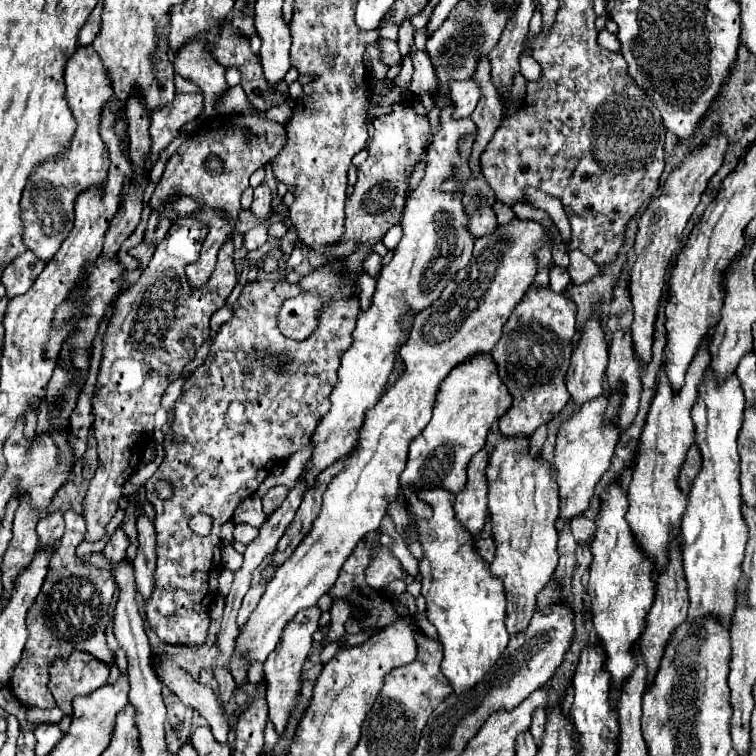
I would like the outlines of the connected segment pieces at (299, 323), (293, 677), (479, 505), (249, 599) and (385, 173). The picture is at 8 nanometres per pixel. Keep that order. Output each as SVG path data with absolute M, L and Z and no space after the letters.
M300 294L294 300L284 302L280 314L278 314L278 324L284 336L292 340L304 340L308 338L320 318L320 310L324 308L322 300L316 294Z
M304 608L300 614L296 614L288 626L284 626L282 638L276 646L276 650L266 658L264 662L264 682L266 682L266 702L270 708L270 720L276 726L276 732L284 732L288 716L296 704L296 696L300 694L300 670L302 664L308 656L308 650L312 646L312 634L318 630L318 618L320 618L320 608Z
M482 448L478 454L472 456L468 464L468 482L464 490L454 498L456 518L474 536L484 528L486 522L486 504L488 504L486 466L488 466L488 452Z
M260 580L260 584L256 584L256 586L254 586L252 590L248 590L248 594L244 596L244 600L242 600L242 608L240 608L240 612L238 612L238 628L240 628L240 630L244 628L248 616L252 614L252 610L256 608L256 604L260 602L264 590L266 590L266 588L264 588L264 584L262 584L262 580Z
M394 102L390 114L374 118L374 128L376 130L368 148L368 158L358 166L358 182L354 186L354 194L346 200L346 232L344 242L340 242L340 250L336 250L340 258L354 254L360 244L374 246L394 224L400 222L408 196L410 174L420 162L432 132L428 116L416 114L412 102Z

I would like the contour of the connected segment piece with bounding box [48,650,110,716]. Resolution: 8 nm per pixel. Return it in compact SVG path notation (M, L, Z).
M74 650L68 658L54 658L48 672L48 688L56 706L64 712L64 716L72 716L72 698L104 686L110 676L110 666L88 652Z

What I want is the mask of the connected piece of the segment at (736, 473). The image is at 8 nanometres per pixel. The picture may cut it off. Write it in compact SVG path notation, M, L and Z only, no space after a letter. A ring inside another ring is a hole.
M708 366L700 382L700 394L692 406L694 440L702 454L702 470L692 480L688 506L680 524L684 538L684 572L690 594L690 622L706 614L716 614L720 622L728 626L732 610L736 608L736 582L740 580L740 562L744 560L748 542L748 528L740 512L740 456L736 448L744 404L744 390L736 372L728 374L722 382Z

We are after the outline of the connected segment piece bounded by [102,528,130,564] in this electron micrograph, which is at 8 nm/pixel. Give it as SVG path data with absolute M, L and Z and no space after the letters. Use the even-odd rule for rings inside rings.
M116 528L112 540L106 544L106 548L104 548L102 552L104 552L104 556L106 556L108 560L112 560L112 562L116 564L116 562L122 562L122 560L124 560L128 544L130 544L128 534L126 534L122 528Z

